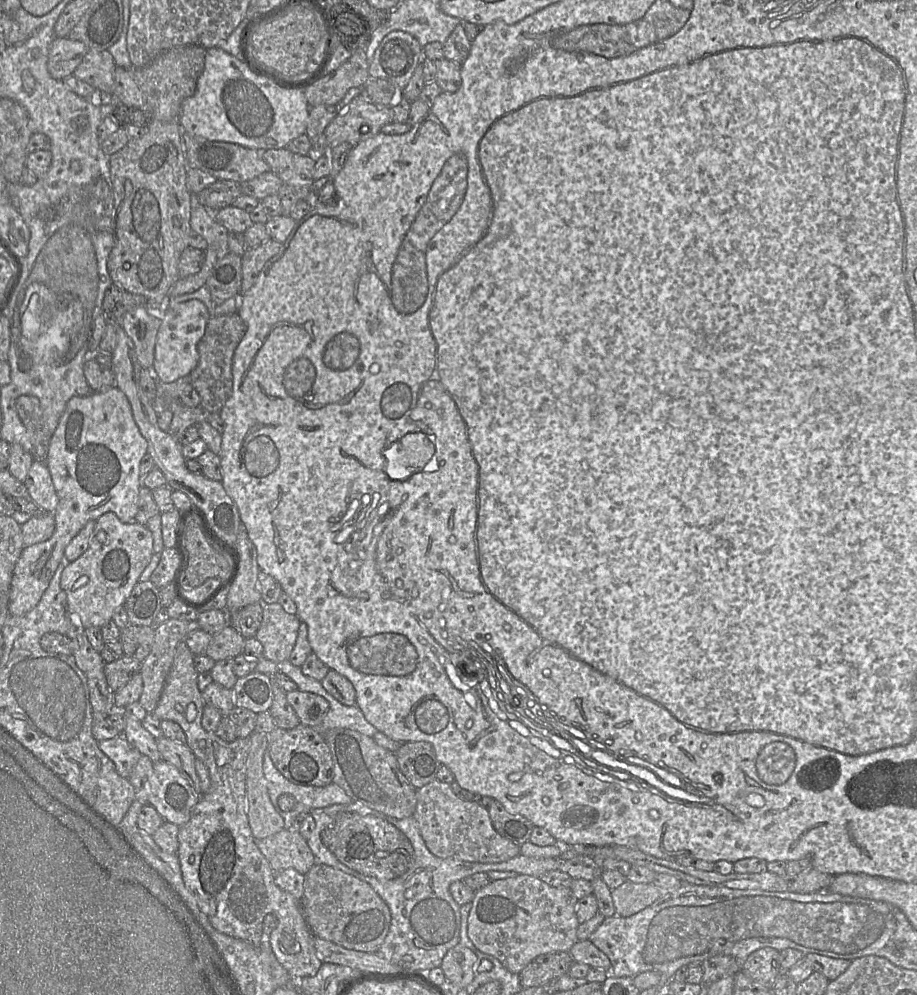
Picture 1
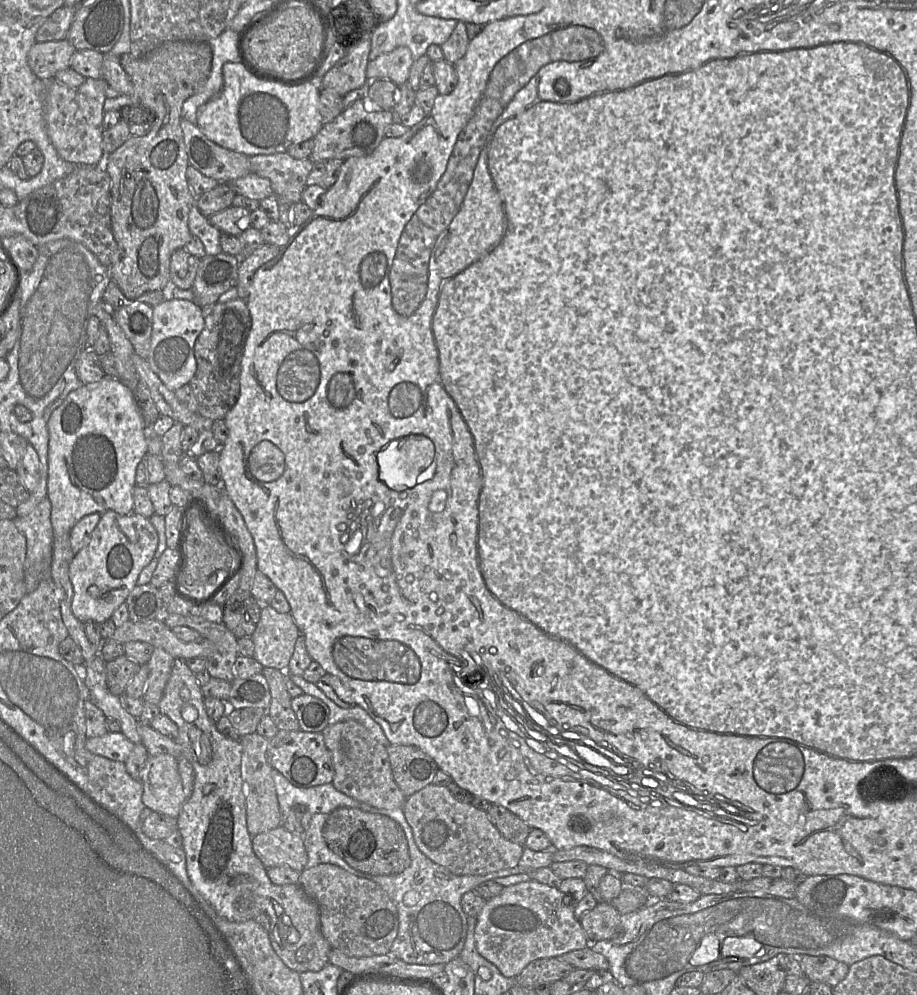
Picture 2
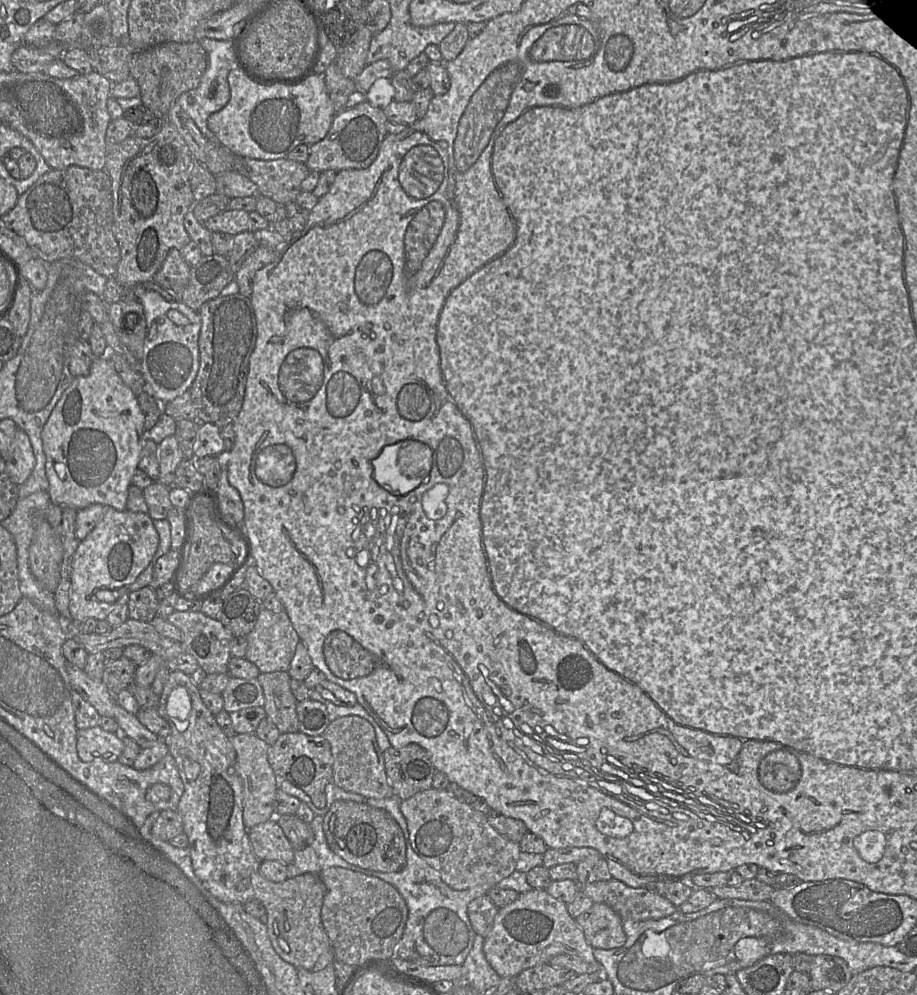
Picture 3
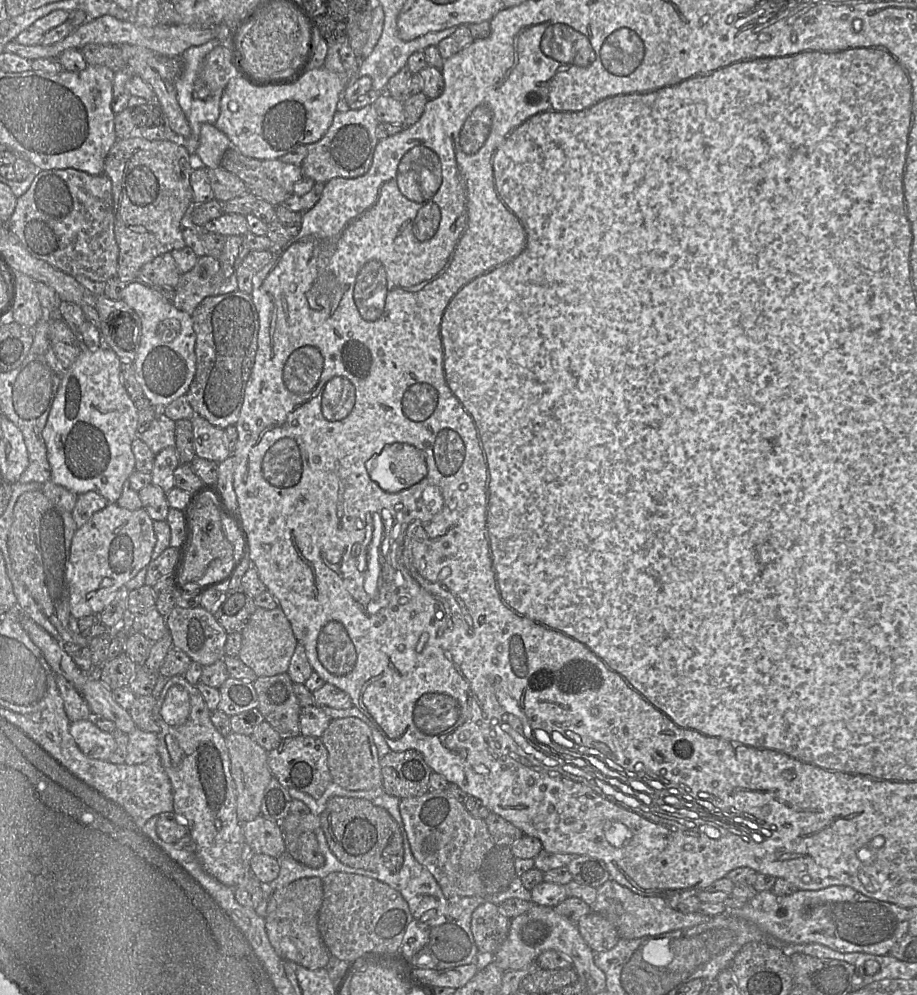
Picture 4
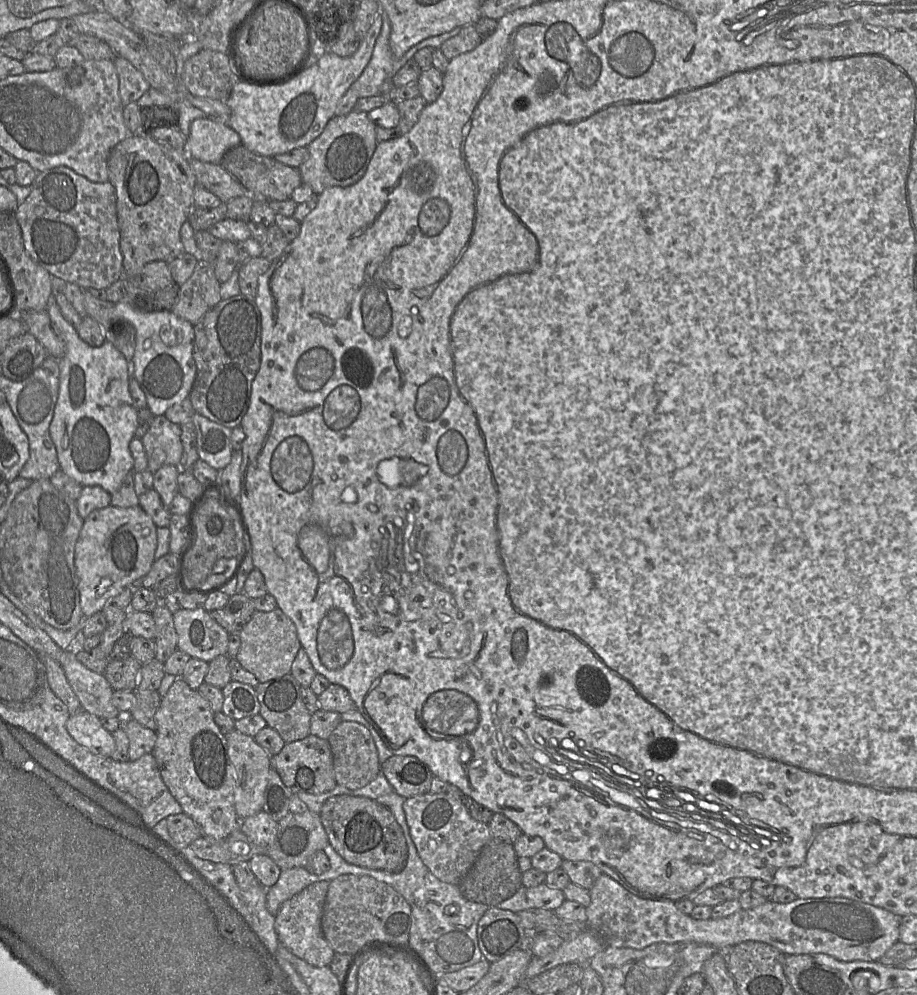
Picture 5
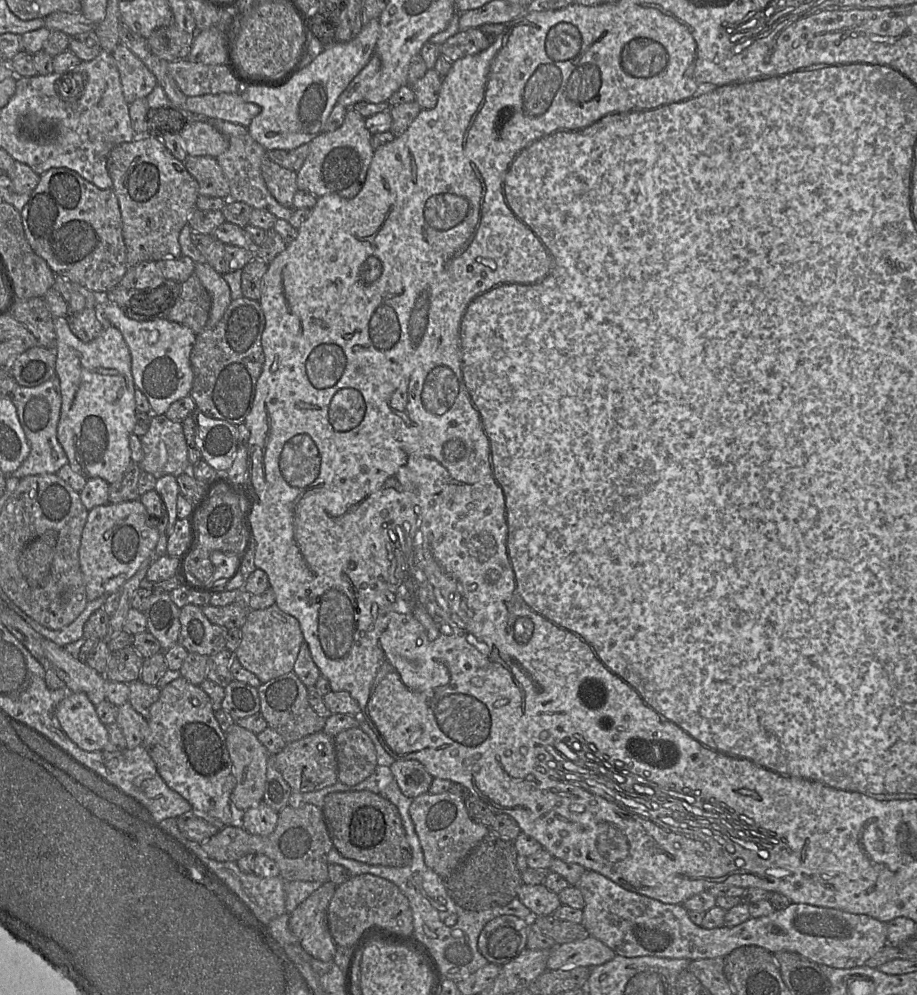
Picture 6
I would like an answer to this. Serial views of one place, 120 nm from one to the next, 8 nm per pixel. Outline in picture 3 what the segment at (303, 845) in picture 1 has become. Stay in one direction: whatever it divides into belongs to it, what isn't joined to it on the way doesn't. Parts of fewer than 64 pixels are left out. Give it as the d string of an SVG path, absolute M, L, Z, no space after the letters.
M275 818L248 829L248 836L259 861L293 862L295 850Z

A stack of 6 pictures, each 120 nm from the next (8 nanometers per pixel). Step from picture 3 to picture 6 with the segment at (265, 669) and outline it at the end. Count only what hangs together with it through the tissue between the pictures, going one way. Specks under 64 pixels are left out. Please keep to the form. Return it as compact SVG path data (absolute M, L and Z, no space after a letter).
M276 604L266 609L250 610L241 629L241 642L234 652L234 658L261 682L267 683L293 671L302 643L305 641L298 620L283 612Z

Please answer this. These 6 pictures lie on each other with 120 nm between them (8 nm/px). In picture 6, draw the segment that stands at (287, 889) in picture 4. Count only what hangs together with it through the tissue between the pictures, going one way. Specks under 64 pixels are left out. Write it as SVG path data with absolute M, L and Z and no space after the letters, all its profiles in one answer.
M330 881L322 884L301 902L289 917L289 928L301 947L313 958L333 961L335 944L328 927L327 911L336 885Z

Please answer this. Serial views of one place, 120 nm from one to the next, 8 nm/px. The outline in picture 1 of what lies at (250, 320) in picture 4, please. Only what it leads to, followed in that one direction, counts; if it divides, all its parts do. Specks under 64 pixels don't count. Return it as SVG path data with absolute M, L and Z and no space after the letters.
M239 314L211 315L205 333L198 342L199 360L190 373L190 384L200 396L204 413L219 413L232 394L232 360L234 352L246 332L246 324Z

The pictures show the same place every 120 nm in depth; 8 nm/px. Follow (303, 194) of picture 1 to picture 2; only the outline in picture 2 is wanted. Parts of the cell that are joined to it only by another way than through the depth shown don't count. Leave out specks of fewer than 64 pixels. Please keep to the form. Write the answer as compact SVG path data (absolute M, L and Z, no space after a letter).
M287 152L249 157L250 173L267 178L279 199L302 201L306 180L314 162L311 158L295 159Z

